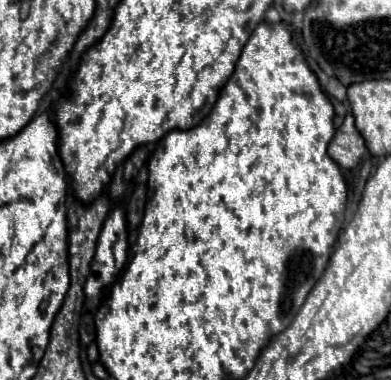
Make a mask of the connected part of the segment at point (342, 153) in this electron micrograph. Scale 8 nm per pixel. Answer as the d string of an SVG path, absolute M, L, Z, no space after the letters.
M348 113L344 117L344 123L340 125L340 129L336 131L334 139L328 145L328 153L330 157L344 169L352 169L358 165L360 157L364 155L366 145L362 135L356 131L354 127L354 117Z

